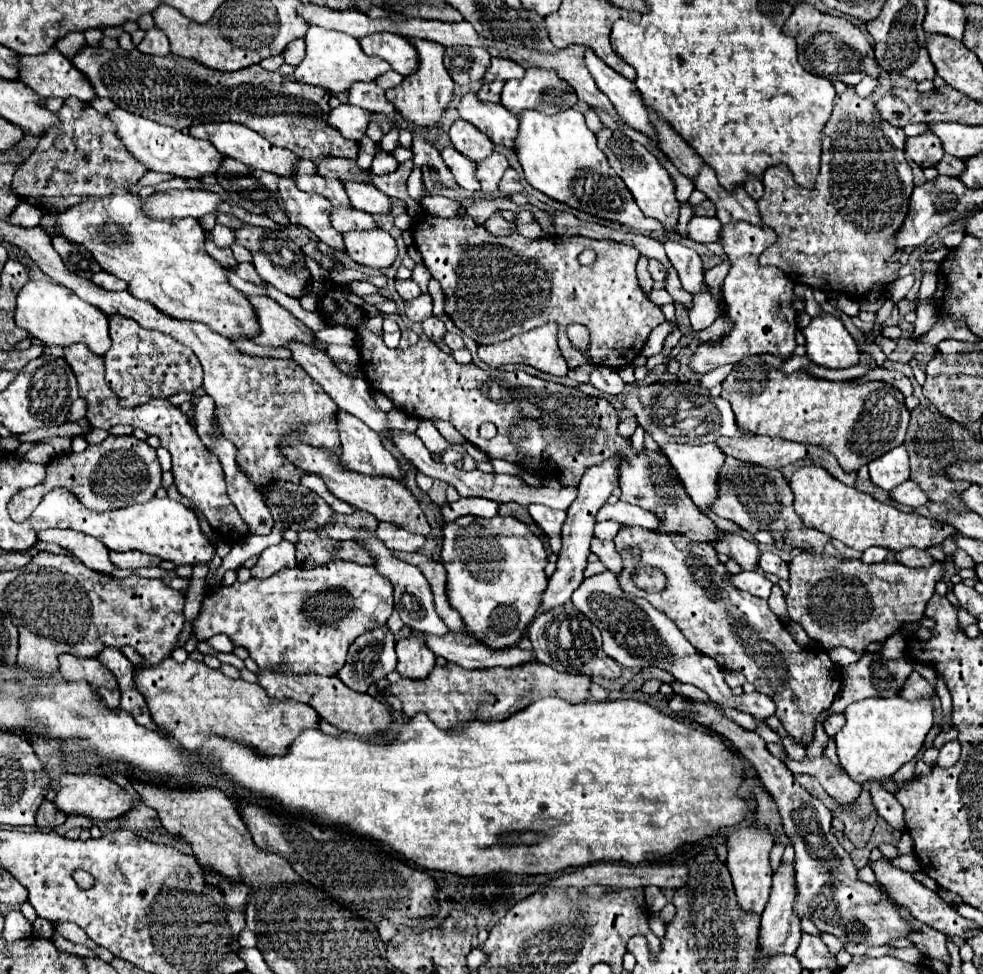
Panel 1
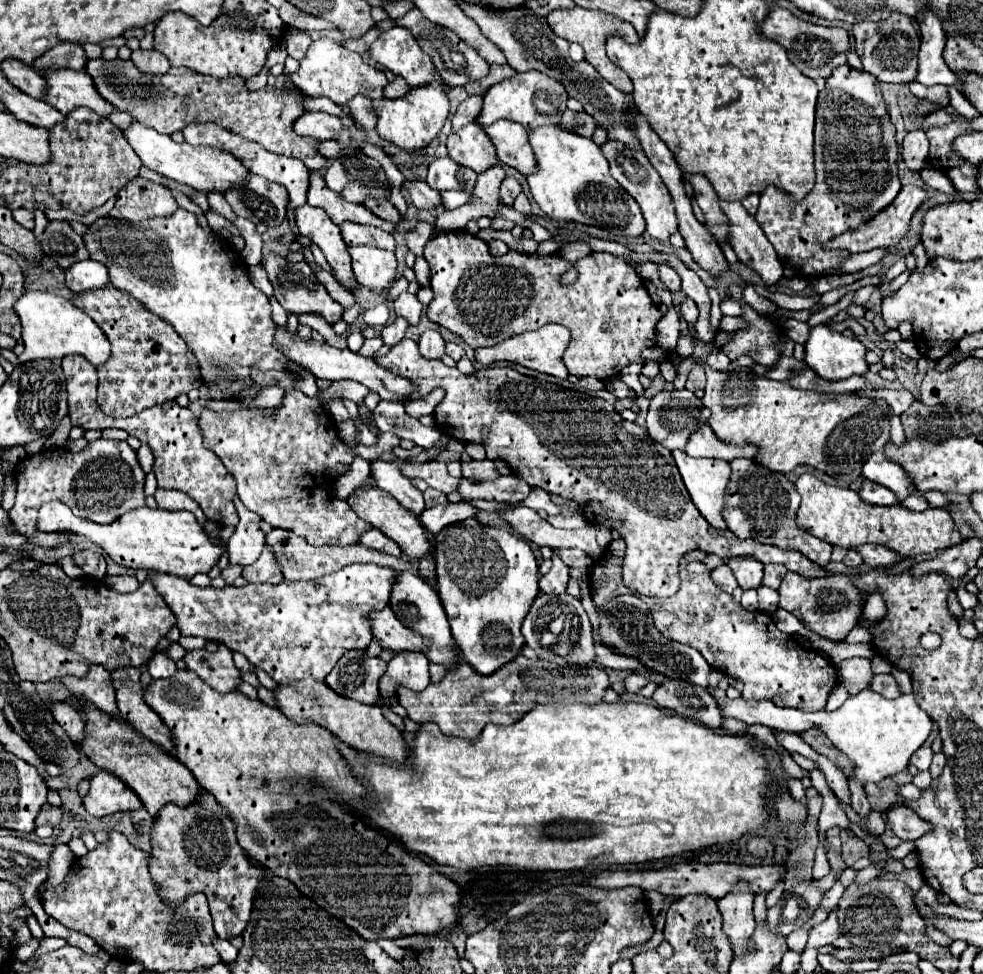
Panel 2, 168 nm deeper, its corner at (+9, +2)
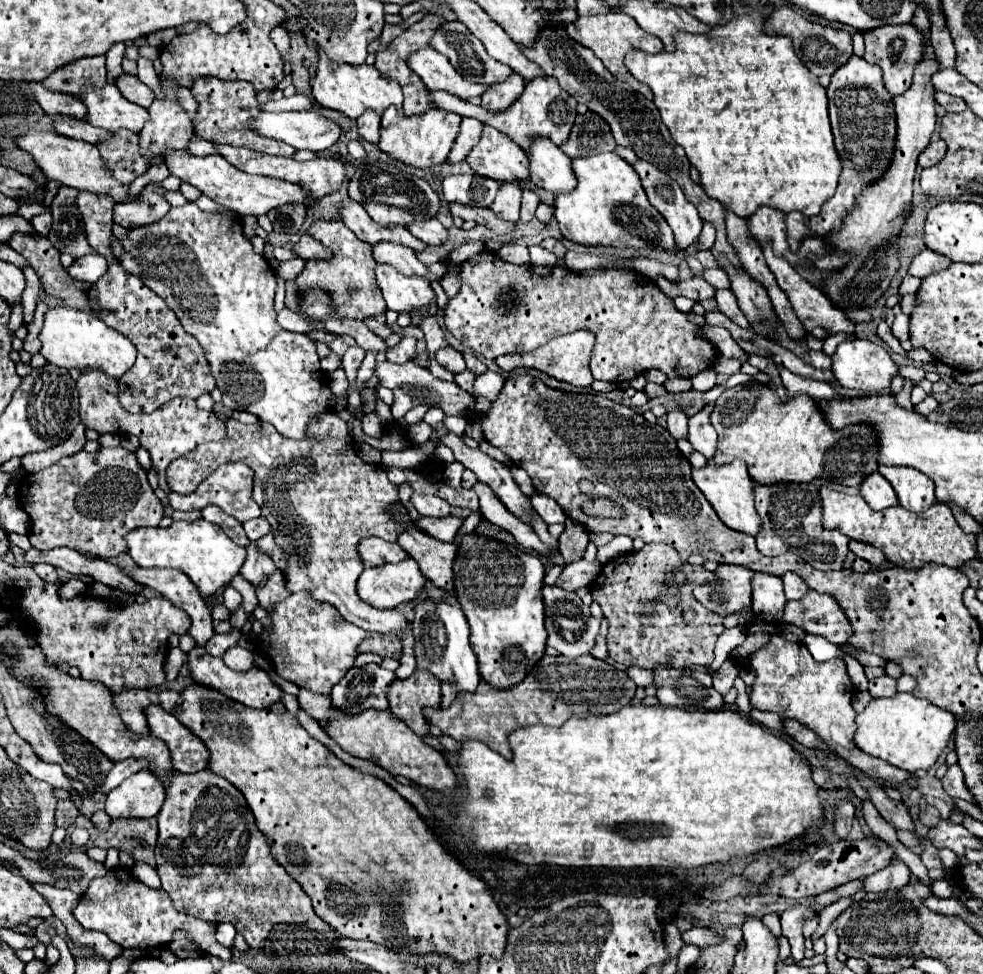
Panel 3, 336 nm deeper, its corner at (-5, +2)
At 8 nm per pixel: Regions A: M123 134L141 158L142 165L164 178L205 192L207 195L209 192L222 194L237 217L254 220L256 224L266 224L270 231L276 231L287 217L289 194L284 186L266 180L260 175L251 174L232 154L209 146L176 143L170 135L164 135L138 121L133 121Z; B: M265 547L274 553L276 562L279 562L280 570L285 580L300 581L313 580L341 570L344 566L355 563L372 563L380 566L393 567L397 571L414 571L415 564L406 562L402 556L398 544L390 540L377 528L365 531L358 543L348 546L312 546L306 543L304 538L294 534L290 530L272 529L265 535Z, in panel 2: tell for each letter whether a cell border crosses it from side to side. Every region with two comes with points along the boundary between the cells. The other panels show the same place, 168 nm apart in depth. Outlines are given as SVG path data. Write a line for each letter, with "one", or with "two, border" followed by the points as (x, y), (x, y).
A: two, border (250, 173), (245, 182), (232, 187), (222, 194)
B: two, border (358, 543), (361, 543), (366, 548), (376, 549), (399, 557)

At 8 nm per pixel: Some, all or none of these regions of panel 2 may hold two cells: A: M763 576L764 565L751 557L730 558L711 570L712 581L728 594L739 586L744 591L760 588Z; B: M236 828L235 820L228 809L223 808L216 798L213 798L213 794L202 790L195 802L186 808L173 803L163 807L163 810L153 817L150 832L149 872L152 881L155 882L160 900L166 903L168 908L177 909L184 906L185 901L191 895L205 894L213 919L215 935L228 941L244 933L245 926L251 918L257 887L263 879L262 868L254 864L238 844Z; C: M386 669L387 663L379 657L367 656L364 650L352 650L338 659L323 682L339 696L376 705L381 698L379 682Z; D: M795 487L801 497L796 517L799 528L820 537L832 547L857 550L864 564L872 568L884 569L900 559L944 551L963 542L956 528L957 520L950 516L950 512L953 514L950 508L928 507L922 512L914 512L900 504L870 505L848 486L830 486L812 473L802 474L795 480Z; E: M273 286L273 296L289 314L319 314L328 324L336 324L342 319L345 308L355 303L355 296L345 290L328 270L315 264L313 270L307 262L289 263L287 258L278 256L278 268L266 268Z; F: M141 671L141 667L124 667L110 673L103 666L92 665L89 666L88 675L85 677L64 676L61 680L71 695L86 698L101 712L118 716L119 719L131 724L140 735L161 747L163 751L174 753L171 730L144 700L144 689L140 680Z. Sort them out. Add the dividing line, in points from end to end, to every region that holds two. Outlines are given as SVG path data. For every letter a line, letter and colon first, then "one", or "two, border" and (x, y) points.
A: two, border (726, 562), (733, 574), (738, 586)
B: one
C: one
D: two, border (855, 549), (863, 543), (875, 543), (892, 549), (901, 558)
E: two, border (313, 270), (315, 278), (344, 309)
F: two, border (111, 673), (115, 694), (118, 715)

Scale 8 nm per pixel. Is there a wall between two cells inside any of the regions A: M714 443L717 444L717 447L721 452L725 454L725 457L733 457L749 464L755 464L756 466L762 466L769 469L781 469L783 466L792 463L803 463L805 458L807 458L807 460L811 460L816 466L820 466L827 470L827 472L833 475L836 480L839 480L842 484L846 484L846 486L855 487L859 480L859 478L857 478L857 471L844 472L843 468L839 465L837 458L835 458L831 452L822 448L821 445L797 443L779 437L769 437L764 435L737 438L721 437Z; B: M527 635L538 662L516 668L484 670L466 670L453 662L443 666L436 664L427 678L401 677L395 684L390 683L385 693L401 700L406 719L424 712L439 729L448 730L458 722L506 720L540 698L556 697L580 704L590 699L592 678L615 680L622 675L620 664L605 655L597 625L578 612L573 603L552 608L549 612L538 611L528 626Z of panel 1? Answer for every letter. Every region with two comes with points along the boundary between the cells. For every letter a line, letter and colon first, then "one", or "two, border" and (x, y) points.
A: one
B: two, border (538, 661), (561, 671), (580, 672), (591, 678)

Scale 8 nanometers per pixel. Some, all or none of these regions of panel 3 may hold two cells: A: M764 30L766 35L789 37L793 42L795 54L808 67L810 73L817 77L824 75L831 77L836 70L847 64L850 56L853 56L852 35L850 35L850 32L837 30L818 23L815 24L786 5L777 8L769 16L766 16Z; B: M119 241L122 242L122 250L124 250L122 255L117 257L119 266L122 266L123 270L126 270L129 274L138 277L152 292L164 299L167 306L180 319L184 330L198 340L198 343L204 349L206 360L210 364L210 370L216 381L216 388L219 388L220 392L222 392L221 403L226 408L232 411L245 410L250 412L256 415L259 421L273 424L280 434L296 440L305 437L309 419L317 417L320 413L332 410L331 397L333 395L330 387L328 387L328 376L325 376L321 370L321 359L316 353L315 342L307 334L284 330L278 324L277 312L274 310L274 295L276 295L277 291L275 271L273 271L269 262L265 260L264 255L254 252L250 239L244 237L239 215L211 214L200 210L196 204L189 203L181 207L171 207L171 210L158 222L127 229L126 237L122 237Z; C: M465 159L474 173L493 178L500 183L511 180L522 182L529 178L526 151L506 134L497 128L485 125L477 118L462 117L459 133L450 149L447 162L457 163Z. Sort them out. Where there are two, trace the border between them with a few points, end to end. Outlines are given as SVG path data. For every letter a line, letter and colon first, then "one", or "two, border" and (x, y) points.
A: one
B: one
C: two, border (485, 125), (479, 139), (467, 152), (466, 158)

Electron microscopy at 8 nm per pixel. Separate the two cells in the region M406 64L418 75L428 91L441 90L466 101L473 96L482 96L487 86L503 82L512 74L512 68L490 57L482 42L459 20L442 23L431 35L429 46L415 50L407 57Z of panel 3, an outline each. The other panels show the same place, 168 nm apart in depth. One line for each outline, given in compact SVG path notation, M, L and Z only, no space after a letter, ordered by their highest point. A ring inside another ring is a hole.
M459 20L442 23L431 35L429 45L444 54L447 61L450 61L450 65L453 66L453 70L456 70L462 79L466 79L468 82L491 86L495 82L503 82L503 79L512 74L512 68L490 57L482 42L474 37Z
M430 45L415 50L407 57L406 64L418 75L428 91L441 90L468 101L473 96L482 96L487 89L483 84L462 79L462 76L453 70L446 56Z

